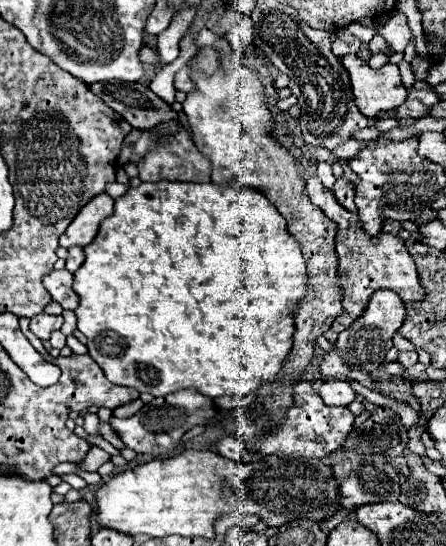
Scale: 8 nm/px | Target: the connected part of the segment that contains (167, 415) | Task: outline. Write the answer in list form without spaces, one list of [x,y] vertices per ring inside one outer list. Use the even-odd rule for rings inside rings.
[[[183,389],[175,391],[165,397],[155,397],[151,403],[145,403],[135,415],[127,419],[111,417],[109,425],[121,437],[125,447],[133,449],[135,453],[149,453],[149,455],[169,455],[181,443],[181,437],[193,425],[209,425],[217,417],[217,411],[209,397],[197,393],[197,389]]]

